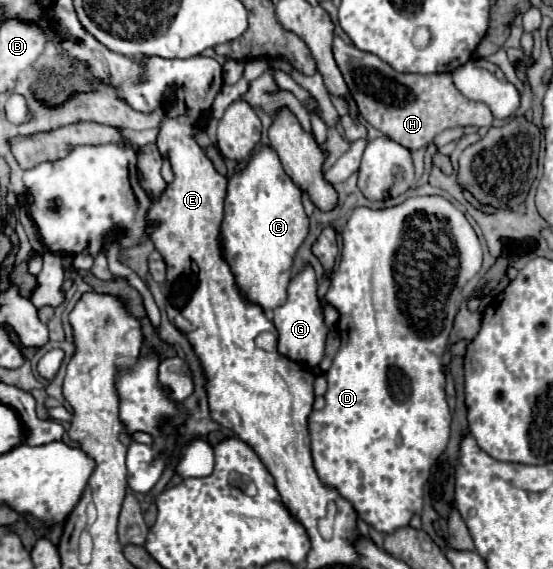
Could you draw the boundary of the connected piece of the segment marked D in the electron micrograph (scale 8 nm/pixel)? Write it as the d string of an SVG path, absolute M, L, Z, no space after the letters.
M413 196L407 198L403 204L385 208L385 210L371 210L371 208L355 208L351 218L347 220L347 226L343 230L343 256L339 262L339 268L333 272L331 286L327 296L323 298L323 304L331 304L339 310L341 318L337 322L337 332L341 336L341 348L335 356L331 368L325 372L327 378L327 392L325 392L325 408L313 410L309 414L309 436L311 436L311 454L315 462L315 470L323 484L333 486L339 490L343 498L347 498L353 508L359 512L359 516L371 524L379 532L393 532L401 526L407 526L413 514L421 514L423 506L423 484L429 478L429 470L435 464L435 460L443 454L449 442L449 424L451 424L451 412L445 400L445 374L441 370L441 358L447 348L447 338L453 328L453 318L457 314L457 304L461 302L463 286L467 280L471 280L479 268L481 268L481 244L467 222L467 218L447 200L439 196Z

